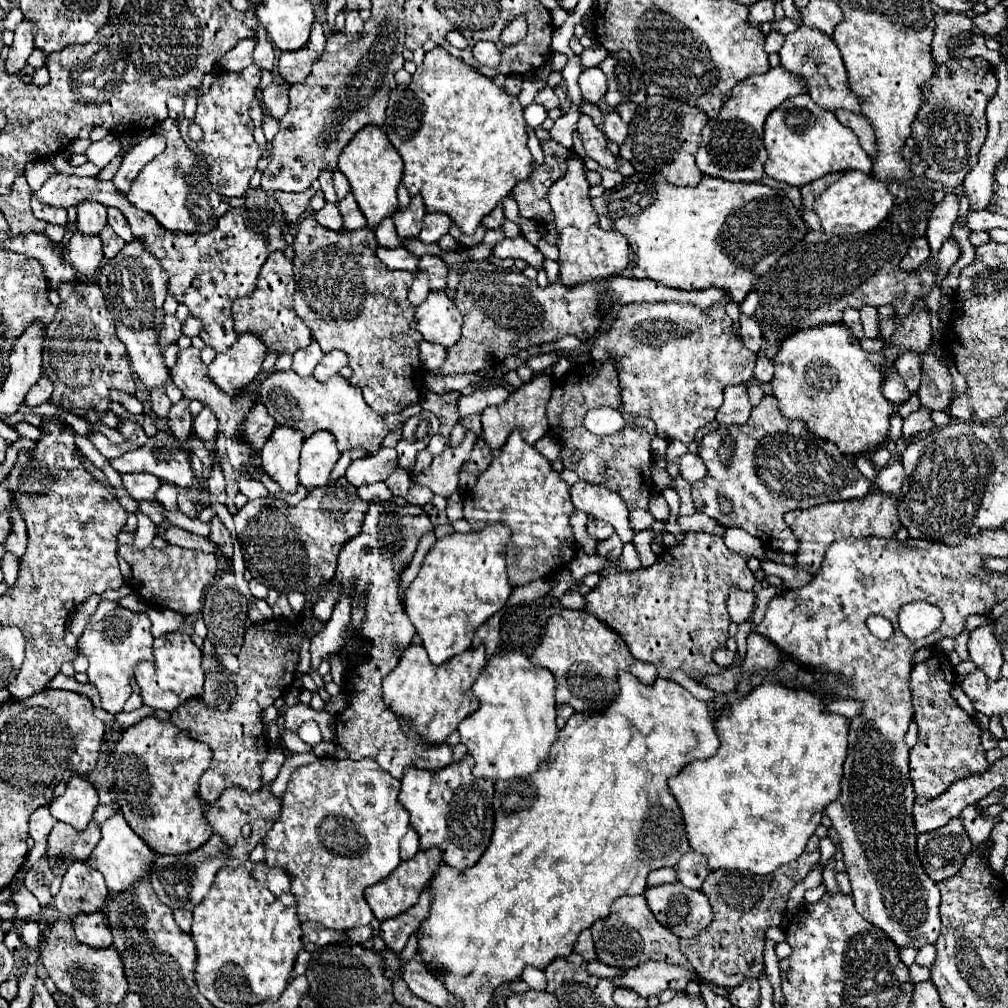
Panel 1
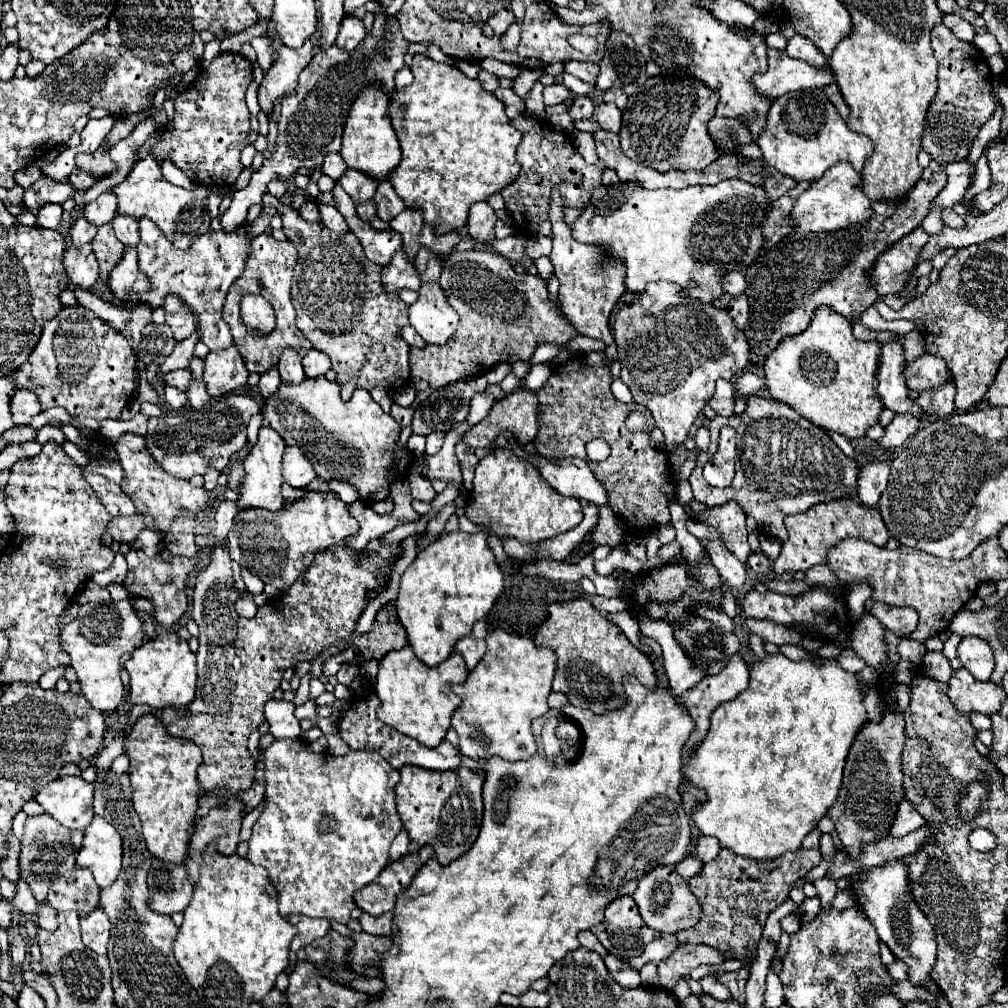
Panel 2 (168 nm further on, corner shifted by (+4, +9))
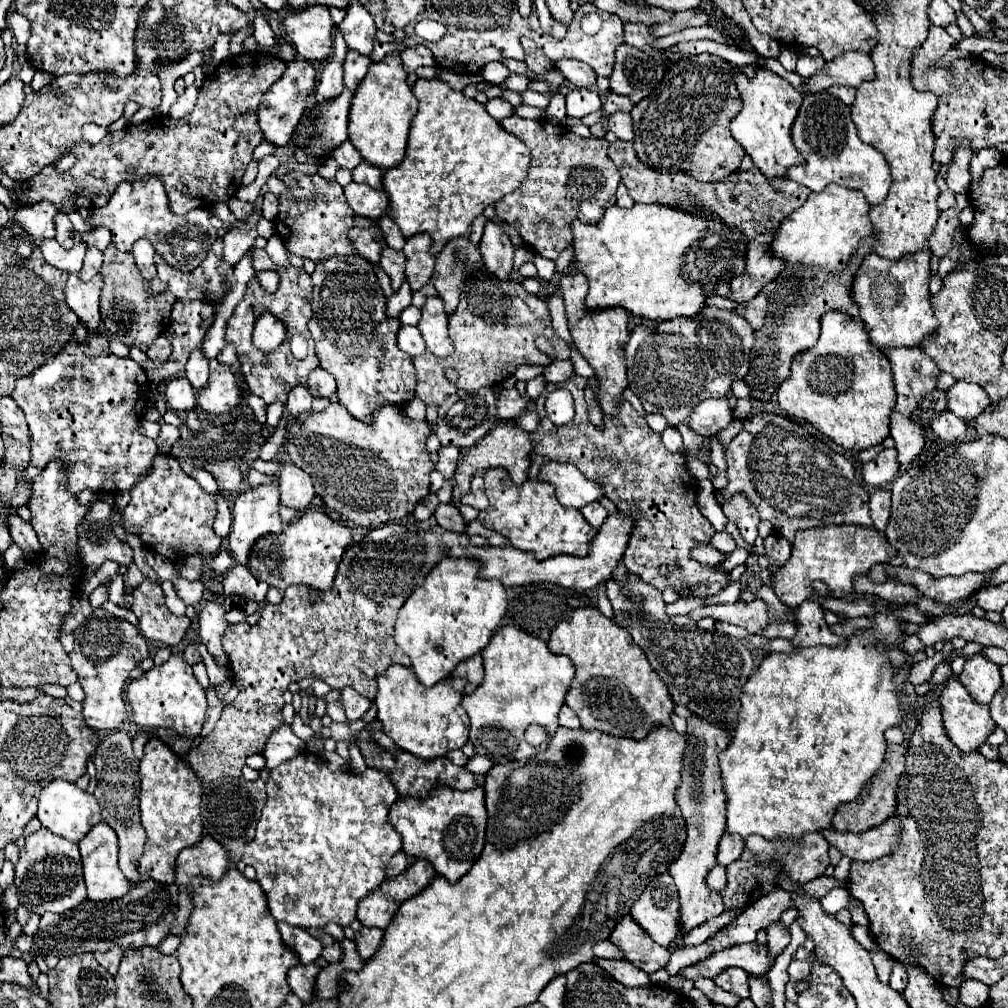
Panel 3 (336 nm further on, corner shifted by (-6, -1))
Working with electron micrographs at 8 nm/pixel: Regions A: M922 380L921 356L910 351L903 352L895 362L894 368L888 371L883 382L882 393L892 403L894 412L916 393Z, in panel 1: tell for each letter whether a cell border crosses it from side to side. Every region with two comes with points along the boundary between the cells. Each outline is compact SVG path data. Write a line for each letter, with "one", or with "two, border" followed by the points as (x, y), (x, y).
A: two, border (893, 368), (902, 380), (903, 386), (911, 393)

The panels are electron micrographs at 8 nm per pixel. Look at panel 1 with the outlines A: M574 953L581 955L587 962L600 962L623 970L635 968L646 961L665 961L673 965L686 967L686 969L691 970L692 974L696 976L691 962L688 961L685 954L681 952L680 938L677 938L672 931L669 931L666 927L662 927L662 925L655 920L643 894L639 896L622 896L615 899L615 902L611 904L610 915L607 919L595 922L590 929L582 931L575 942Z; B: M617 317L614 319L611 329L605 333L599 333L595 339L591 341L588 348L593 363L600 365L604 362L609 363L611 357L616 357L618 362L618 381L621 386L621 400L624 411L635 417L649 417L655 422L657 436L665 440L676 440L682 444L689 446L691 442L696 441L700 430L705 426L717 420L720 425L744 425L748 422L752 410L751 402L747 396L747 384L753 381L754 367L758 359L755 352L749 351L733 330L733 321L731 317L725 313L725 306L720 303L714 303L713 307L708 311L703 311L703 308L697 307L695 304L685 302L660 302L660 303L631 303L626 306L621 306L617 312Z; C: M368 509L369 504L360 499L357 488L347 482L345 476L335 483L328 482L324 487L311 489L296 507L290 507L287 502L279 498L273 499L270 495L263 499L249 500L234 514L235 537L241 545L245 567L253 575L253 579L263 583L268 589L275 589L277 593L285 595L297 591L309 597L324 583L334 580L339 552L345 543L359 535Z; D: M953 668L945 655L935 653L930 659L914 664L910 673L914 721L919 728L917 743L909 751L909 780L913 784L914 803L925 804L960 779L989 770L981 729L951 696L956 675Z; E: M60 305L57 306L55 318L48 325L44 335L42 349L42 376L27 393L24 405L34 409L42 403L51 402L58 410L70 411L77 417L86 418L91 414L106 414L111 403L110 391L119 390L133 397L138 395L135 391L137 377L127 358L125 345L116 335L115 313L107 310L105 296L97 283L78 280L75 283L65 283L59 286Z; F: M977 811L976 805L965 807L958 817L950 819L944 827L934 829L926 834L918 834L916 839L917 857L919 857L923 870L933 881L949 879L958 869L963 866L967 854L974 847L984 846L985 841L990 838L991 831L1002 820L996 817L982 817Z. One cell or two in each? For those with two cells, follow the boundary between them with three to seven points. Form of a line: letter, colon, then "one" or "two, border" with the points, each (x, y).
A: two, border (590, 929), (596, 955), (600, 961)
B: two, border (746, 385), (744, 383), (731, 384), (722, 391), (722, 402), (716, 409), (716, 419)
C: one
D: one
E: two, border (41, 376), (45, 376), (52, 383), (53, 389), (49, 398), (50, 401)
F: two, border (958, 816), (962, 827), (974, 846)

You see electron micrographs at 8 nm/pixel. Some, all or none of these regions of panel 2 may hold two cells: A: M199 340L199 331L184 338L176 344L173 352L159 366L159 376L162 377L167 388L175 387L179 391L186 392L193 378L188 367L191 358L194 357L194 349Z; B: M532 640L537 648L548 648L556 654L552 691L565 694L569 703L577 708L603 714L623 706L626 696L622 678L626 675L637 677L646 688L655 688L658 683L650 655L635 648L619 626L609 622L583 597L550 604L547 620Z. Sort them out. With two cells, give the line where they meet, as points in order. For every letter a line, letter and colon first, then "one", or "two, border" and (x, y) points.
A: two, border (187, 367), (172, 369), (161, 376)
B: one

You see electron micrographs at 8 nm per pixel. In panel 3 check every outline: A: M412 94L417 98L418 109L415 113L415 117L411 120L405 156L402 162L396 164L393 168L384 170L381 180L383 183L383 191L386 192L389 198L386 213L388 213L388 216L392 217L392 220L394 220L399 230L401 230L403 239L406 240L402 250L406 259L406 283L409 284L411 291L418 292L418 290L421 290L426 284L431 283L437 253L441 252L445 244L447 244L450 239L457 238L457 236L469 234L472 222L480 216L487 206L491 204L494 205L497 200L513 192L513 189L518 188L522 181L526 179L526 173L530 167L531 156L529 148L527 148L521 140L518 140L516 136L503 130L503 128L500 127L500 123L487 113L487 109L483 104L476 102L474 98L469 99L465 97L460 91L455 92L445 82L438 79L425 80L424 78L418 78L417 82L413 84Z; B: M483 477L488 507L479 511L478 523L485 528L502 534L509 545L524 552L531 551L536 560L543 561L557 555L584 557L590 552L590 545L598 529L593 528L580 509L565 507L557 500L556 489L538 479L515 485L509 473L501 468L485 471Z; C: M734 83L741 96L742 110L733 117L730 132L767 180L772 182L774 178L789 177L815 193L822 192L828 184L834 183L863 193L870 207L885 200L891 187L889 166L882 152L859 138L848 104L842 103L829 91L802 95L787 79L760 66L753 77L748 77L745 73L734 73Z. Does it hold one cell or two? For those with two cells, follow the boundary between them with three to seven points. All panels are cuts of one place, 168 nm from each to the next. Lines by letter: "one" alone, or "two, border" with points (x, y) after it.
A: two, border (406, 241), (411, 236), (424, 232), (431, 240), (430, 250), (435, 257)
B: one
C: two, border (804, 95), (792, 123), (791, 137), (805, 161), (790, 167), (788, 176)

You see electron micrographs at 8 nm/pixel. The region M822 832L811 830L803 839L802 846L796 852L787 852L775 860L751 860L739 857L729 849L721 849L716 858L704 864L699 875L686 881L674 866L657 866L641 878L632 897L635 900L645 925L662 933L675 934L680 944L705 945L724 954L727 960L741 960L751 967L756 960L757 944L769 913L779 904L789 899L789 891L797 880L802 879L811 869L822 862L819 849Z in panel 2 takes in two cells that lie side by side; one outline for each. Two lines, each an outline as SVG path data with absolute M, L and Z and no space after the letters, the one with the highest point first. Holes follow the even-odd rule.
M817 828L811 830L803 839L802 846L796 852L787 852L775 860L751 860L739 857L729 849L721 849L716 858L704 864L699 875L689 879L688 885L702 906L702 916L692 928L681 930L675 934L680 944L705 945L724 954L727 960L741 960L747 967L751 967L756 960L757 944L762 937L762 931L769 913L779 904L789 899L789 891L797 880L802 879L811 869L815 869L822 862L819 849L822 832Z
M657 866L641 878L632 894L645 925L662 933L676 934L692 928L702 916L702 906L692 893L688 881L684 880L674 866Z

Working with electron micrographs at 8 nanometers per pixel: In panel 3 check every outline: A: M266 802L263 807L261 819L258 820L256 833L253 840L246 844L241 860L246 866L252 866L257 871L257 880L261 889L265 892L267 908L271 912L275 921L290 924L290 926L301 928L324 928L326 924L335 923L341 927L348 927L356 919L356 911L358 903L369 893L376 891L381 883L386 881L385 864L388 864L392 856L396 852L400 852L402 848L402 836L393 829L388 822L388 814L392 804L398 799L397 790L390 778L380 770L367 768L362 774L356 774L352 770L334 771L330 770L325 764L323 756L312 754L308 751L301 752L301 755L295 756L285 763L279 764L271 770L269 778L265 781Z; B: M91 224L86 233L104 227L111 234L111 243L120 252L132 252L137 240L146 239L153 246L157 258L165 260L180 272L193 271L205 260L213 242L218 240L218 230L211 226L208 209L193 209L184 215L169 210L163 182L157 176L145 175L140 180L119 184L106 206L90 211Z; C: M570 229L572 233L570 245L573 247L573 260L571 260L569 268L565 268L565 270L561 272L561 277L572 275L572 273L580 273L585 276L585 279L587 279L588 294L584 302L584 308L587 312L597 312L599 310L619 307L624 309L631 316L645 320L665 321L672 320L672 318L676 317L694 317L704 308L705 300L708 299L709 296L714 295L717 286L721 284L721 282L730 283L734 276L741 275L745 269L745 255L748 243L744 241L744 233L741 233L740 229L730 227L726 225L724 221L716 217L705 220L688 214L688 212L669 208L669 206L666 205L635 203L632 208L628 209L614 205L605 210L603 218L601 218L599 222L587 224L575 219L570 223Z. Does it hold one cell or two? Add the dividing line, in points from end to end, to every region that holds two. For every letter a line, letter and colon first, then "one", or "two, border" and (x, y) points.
A: one
B: one
C: one

